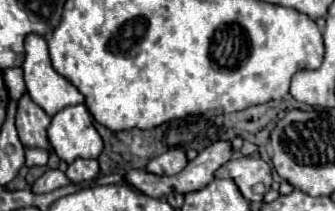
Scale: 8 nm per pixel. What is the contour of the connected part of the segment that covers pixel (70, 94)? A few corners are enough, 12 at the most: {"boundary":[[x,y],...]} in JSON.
{"boundary":[[26,36],[30,98],[50,116],[84,102],[50,62],[48,42]]}

